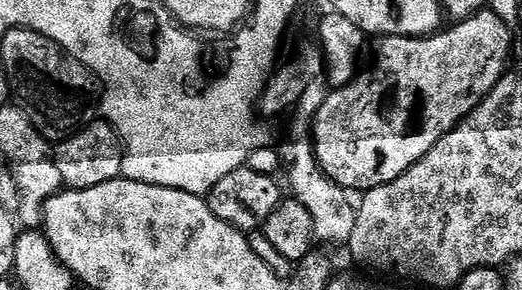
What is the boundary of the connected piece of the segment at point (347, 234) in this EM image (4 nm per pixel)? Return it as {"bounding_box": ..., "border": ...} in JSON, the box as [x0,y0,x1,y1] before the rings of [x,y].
{"bounding_box":[280,96,358,245],"border":[[[304,96],[306,100],[300,98],[296,111],[293,113],[294,125],[290,128],[290,140],[286,145],[280,148],[281,163],[287,168],[290,167],[290,192],[291,197],[297,198],[299,202],[312,214],[314,223],[315,241],[326,244],[345,245],[352,238],[352,226],[356,226],[358,217],[355,205],[346,201],[347,193],[342,190],[330,190],[334,192],[314,192],[318,188],[317,180],[320,182],[326,180],[324,170],[314,153],[314,141],[311,139],[314,119],[324,106],[325,100],[318,100],[318,96]]]}

